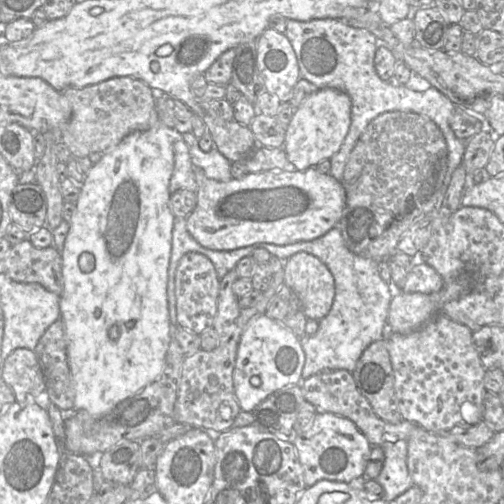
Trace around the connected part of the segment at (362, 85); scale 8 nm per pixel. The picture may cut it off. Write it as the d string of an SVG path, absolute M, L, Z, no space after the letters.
M287 19L284 35L296 54L300 77L313 83L318 89L333 88L347 94L351 99L351 123L349 131L338 152L330 159L329 174L342 182L345 165L351 151L368 124L387 112L413 113L433 121L443 133L448 148L448 167L439 191L438 207L450 185L453 172L462 164L466 141L459 139L451 128L455 105L436 88L425 92L411 91L405 86L392 86L381 80L374 67L378 39L369 31L354 28L338 19L315 19L307 22Z

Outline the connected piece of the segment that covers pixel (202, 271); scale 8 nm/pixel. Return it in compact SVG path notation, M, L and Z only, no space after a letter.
M188 252L180 259L175 273L176 318L178 326L200 335L213 327L218 307L220 279L212 262L203 254Z

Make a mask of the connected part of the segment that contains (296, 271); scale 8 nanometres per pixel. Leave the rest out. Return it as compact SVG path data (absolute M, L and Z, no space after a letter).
M298 252L283 265L285 286L297 296L303 313L309 319L324 318L332 305L335 287L333 277L318 258Z

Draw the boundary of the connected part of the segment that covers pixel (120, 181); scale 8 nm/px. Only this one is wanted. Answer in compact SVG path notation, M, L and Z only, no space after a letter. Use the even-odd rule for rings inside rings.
M159 122L149 130L146 131L136 131L132 132L127 135L116 147L113 149L103 152L102 158L96 164L93 164L92 168L89 172L85 175L83 182L79 185L80 186L80 194L76 201L76 211L73 214L73 217L70 220L70 228L67 234L67 237L64 242L64 247L61 252L61 259L62 259L62 277L63 277L63 290L61 295L59 296L59 309L60 309L60 319L64 325L64 332L65 332L65 341L66 341L66 353L67 353L67 360L71 374L71 380L74 390L74 410L86 410L92 417L100 418L110 412L118 403L135 395L141 389L143 389L148 384L155 381L159 375L162 373L164 366L165 366L165 358L167 349L172 337L172 326L169 320L169 311L168 311L168 301L167 301L167 282L168 282L168 267L170 262L171 256L171 248L172 248L172 230L174 225L175 216L172 214L170 207L169 207L169 182L174 168L174 149L173 149L173 131L175 129L169 128L163 123ZM88 252L94 256L95 259L95 267L89 273L84 273L80 270L78 265L79 257L82 253Z

